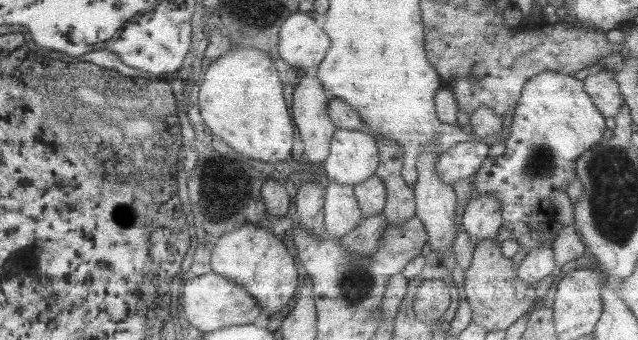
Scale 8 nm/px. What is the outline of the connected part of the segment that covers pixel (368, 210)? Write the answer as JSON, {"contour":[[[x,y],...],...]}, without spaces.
{"contour":[[[375,174],[355,184],[352,190],[362,218],[382,213],[386,193],[383,182]]]}

